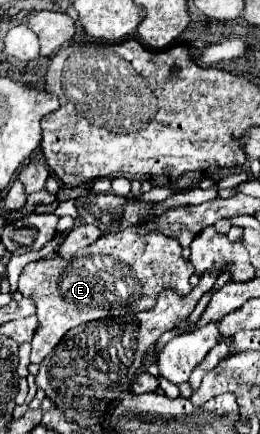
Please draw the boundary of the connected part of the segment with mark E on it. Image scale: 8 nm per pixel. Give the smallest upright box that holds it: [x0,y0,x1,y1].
[18,226,194,360]

